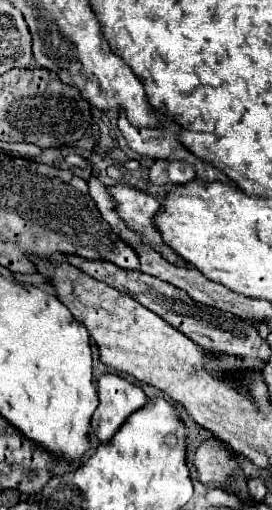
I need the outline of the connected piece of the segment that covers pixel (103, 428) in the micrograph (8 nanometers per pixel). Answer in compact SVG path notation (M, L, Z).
M102 375L98 379L100 405L92 415L92 429L100 443L108 443L120 425L148 403L146 393L118 375Z

